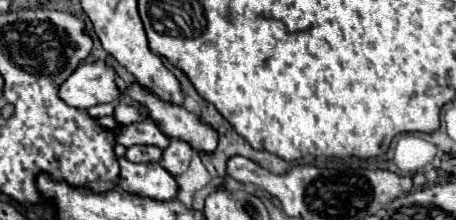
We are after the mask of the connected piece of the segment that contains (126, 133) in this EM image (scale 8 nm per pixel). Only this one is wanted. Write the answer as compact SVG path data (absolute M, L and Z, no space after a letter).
M141 121L141 123L131 123L131 125L123 125L117 127L115 137L119 143L123 143L125 147L133 147L133 145L155 145L159 149L165 149L169 145L169 137L163 137L163 131L151 121Z

